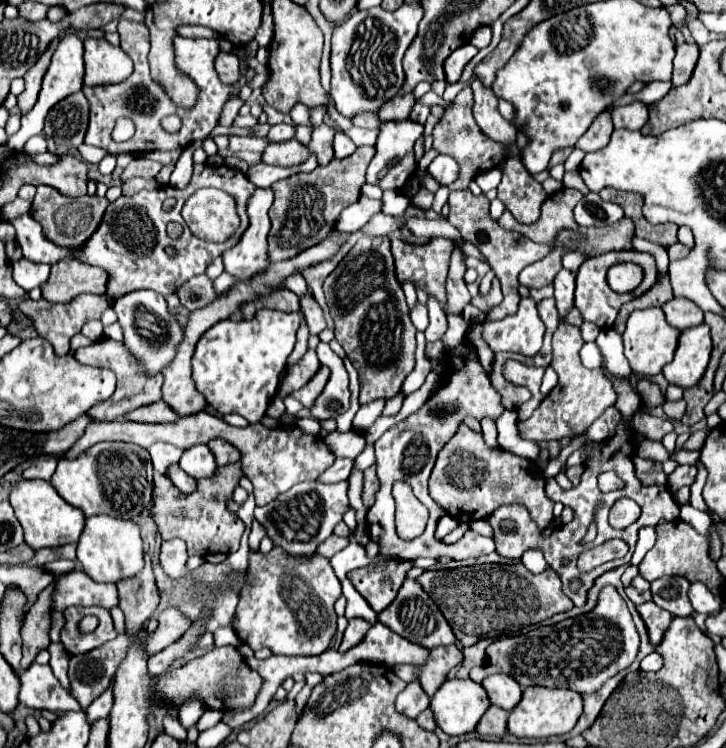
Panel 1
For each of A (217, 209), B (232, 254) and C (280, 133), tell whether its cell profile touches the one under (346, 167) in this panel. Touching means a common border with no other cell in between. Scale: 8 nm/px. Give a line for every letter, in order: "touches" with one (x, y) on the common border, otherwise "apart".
A: apart
B: touches (270, 223)
C: apart

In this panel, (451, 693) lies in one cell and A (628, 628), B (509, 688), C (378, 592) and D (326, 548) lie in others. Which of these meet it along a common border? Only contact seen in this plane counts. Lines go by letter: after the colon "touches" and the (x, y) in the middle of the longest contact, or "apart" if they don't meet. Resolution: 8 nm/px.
A: touches (474, 680)
B: touches (486, 693)
C: apart
D: apart

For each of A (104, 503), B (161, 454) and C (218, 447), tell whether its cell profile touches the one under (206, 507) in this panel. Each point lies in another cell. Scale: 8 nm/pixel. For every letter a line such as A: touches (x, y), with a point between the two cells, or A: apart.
A: touches (152, 488)
B: touches (160, 471)
C: touches (229, 463)

